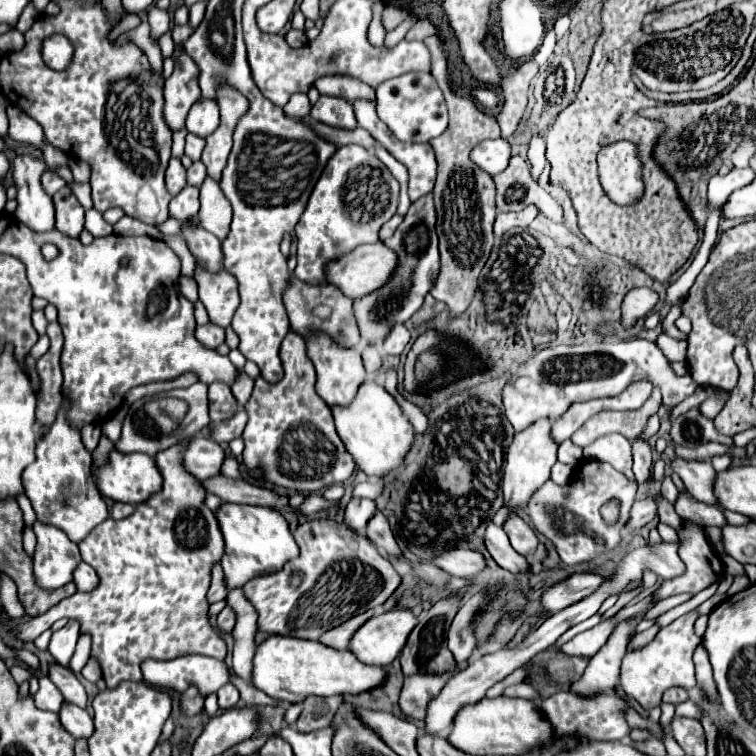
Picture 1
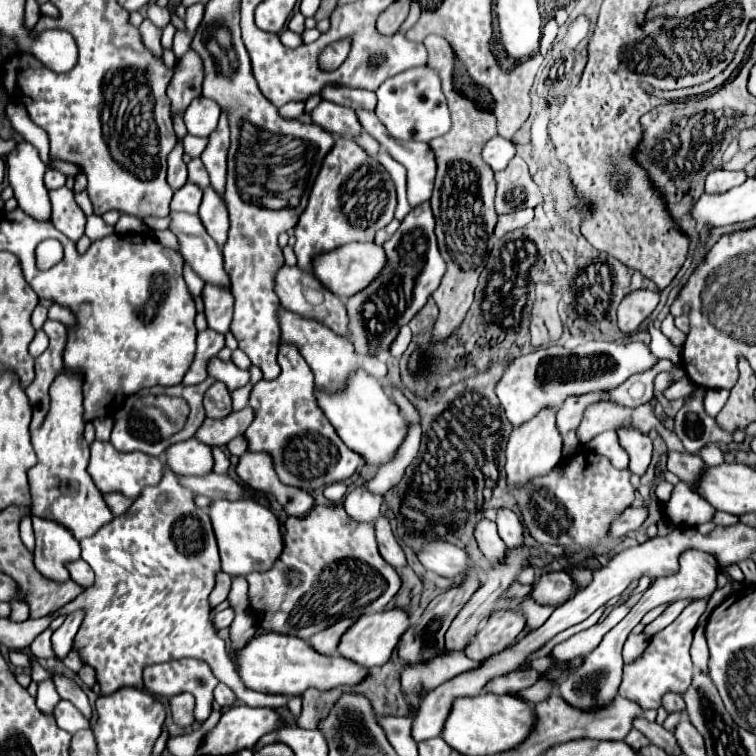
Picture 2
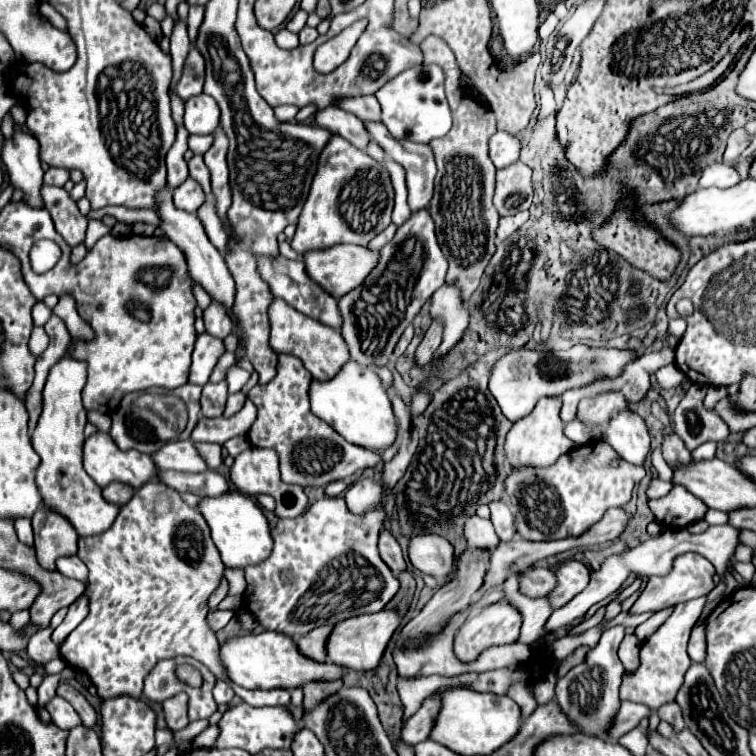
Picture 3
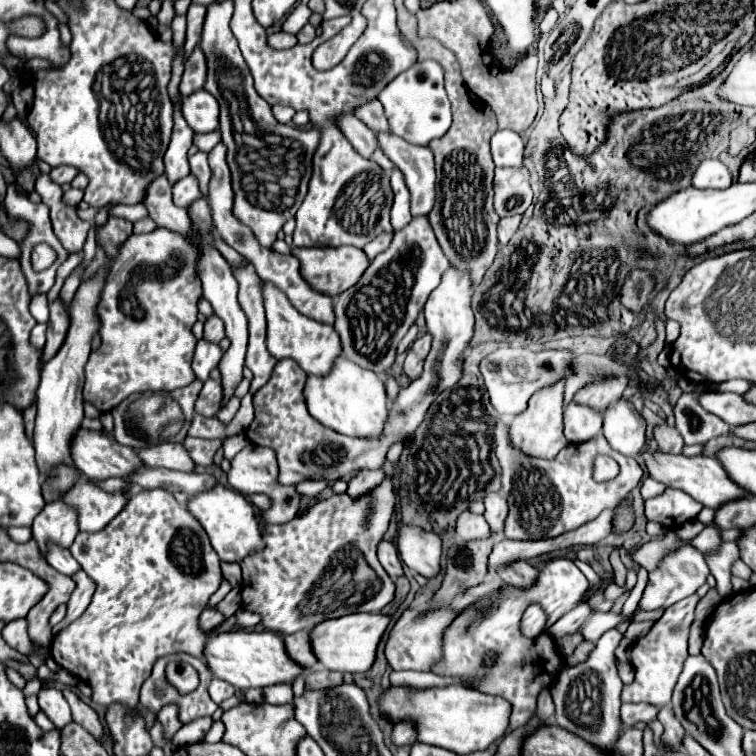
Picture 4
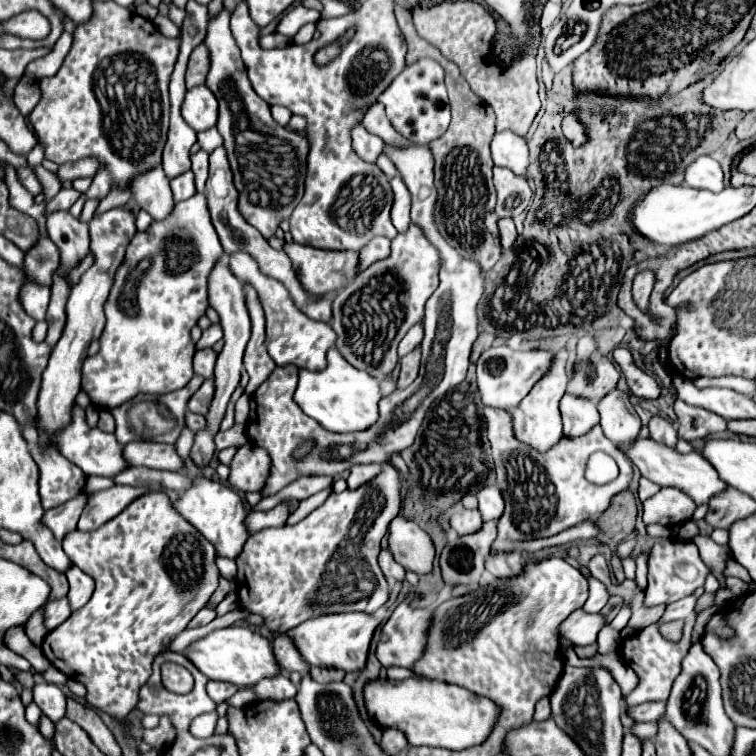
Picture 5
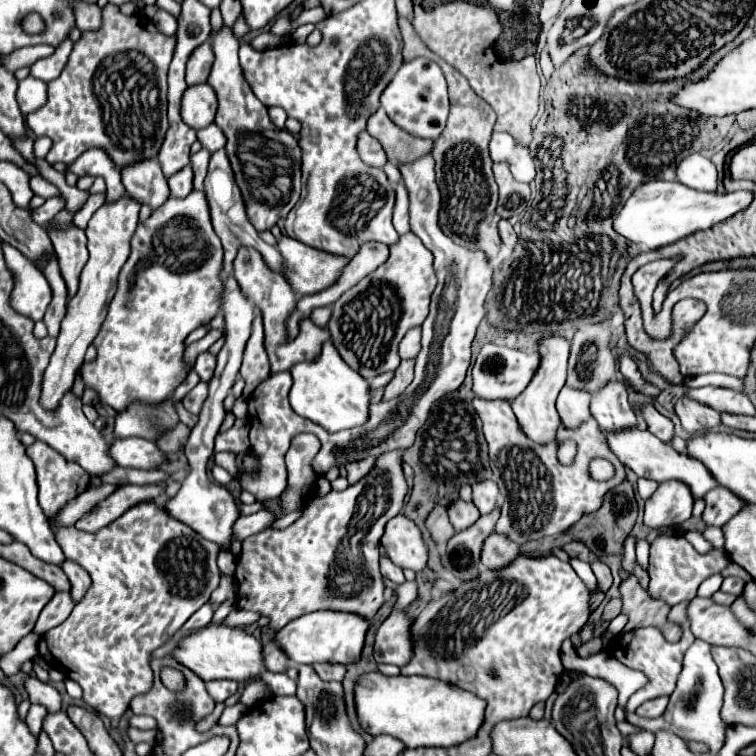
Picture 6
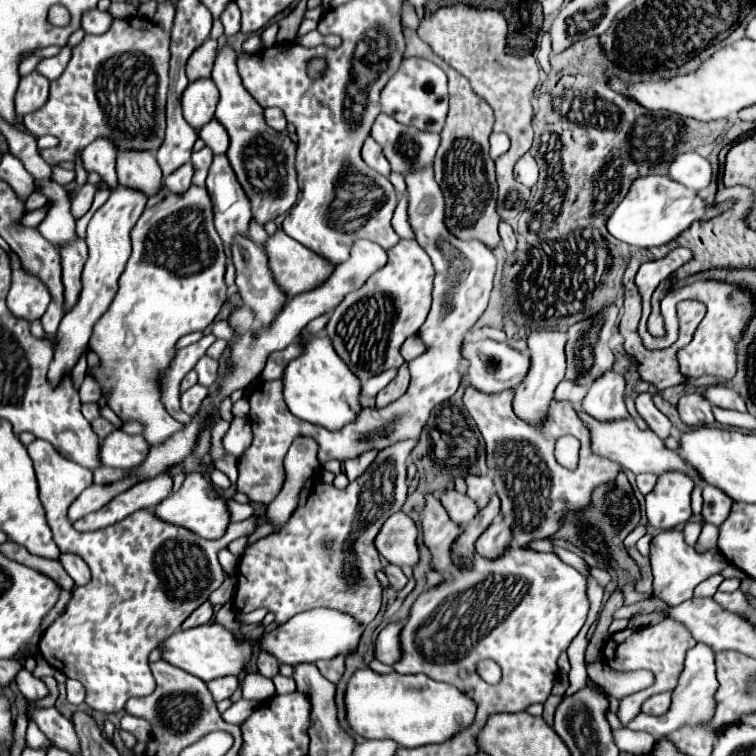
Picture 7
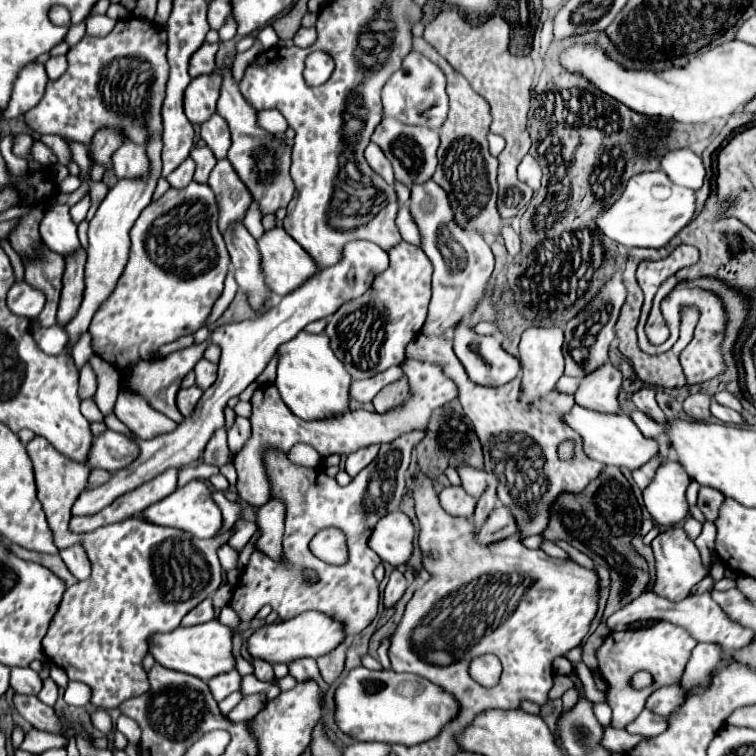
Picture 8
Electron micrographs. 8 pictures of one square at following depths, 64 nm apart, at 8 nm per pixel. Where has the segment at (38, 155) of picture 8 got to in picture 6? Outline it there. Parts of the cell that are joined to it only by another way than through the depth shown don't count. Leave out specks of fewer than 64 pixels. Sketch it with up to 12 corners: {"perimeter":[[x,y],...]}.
{"perimeter":[[102,10],[26,116],[50,164],[156,158],[174,38]]}

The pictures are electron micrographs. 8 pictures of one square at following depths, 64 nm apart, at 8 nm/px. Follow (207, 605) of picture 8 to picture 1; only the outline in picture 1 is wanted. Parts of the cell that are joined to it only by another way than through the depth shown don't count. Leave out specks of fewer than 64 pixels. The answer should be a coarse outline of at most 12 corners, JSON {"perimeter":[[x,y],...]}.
{"perimeter":[[230,606],[218,614],[218,628],[230,634],[234,628],[234,610]]}

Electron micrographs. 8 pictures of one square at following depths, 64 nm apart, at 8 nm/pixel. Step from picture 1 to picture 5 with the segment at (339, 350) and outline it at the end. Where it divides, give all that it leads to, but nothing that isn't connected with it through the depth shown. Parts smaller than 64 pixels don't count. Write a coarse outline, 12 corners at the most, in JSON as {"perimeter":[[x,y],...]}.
{"perimeter":[[248,252],[230,270],[250,284],[266,314],[276,366],[322,370],[334,346],[330,324],[310,320],[280,280]]}

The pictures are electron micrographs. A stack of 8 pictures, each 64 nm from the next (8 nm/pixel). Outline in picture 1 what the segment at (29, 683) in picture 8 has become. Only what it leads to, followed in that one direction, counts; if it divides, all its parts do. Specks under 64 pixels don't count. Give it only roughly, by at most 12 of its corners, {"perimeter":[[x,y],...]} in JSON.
{"perimeter":[[70,702],[60,708],[60,724],[74,738],[94,732],[90,714]]}

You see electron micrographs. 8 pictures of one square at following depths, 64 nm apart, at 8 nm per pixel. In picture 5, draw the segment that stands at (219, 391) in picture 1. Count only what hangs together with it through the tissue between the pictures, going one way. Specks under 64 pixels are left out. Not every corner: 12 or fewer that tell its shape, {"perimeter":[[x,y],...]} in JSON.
{"perimeter":[[204,380],[188,400],[188,410],[206,414],[214,380]]}

